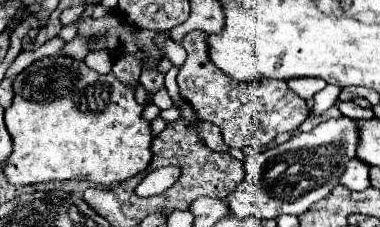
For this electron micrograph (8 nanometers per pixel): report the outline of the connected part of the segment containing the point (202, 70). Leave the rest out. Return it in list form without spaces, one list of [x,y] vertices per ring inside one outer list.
[[[190,31],[184,39],[182,39],[182,47],[186,49],[188,57],[186,63],[180,67],[178,73],[178,87],[180,87],[180,95],[184,101],[188,101],[196,113],[198,119],[202,121],[210,121],[216,127],[220,127],[222,139],[228,147],[264,147],[268,145],[278,133],[284,131],[294,131],[298,129],[298,125],[308,117],[308,107],[306,101],[302,97],[298,97],[296,93],[292,93],[292,89],[288,89],[286,81],[272,81],[264,83],[264,81],[248,81],[248,83],[238,83],[234,79],[230,79],[228,75],[224,75],[220,69],[216,69],[216,65],[208,59],[208,45],[206,45],[206,33],[204,31]]]

